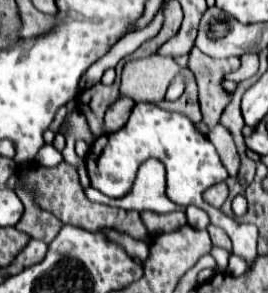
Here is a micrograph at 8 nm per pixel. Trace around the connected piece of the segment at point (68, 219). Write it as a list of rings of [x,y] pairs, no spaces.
[[[58,163],[56,167],[42,167],[42,165],[30,165],[24,175],[24,187],[34,189],[34,203],[42,209],[50,209],[62,223],[70,223],[88,231],[98,231],[102,227],[114,227],[120,229],[134,239],[146,239],[148,231],[146,225],[140,219],[138,211],[122,211],[118,207],[108,207],[100,203],[92,203],[82,193],[82,185],[78,179],[78,171],[68,163]]]

